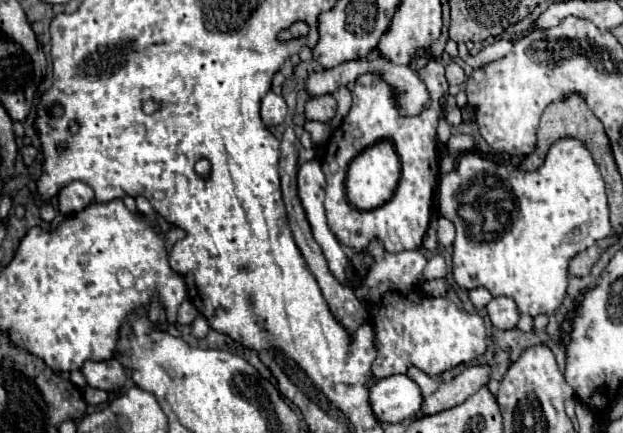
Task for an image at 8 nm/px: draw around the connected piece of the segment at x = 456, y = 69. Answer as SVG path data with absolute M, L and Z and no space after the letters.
M449 63L445 67L445 75L447 75L449 85L461 85L465 81L465 73L463 73L463 69L457 63Z

